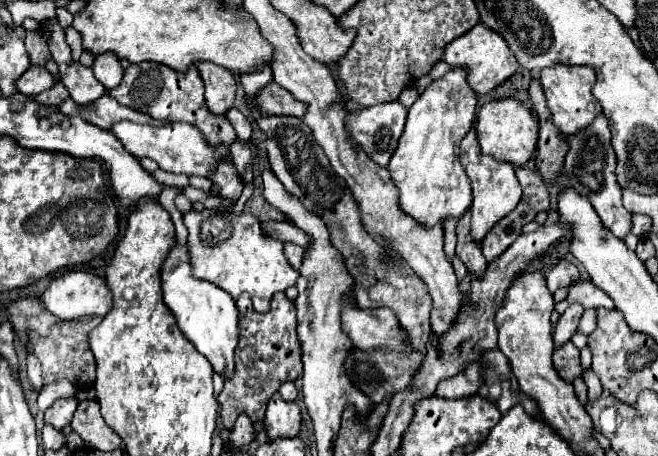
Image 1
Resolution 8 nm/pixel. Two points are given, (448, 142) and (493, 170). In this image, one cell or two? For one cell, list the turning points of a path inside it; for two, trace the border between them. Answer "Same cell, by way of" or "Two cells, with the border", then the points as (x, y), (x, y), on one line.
Two cells, with the border (472, 204), (473, 193), (468, 176), (465, 174), (464, 167), (462, 167), (459, 160), (459, 146), (464, 137), (470, 132), (470, 129), (475, 126)

